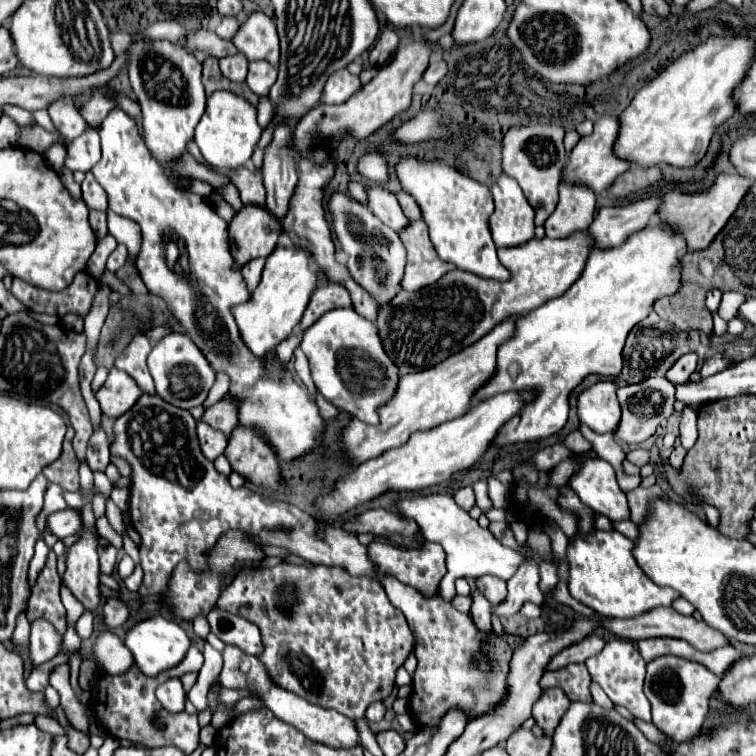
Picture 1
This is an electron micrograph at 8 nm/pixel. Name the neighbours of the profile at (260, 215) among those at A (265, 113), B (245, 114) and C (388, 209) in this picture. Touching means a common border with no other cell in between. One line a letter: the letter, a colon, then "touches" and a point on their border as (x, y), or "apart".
A: apart
B: apart
C: apart

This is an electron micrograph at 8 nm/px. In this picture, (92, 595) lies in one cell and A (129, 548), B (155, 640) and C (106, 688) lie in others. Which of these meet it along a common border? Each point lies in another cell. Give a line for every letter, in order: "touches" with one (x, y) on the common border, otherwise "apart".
A: apart
B: apart
C: apart

